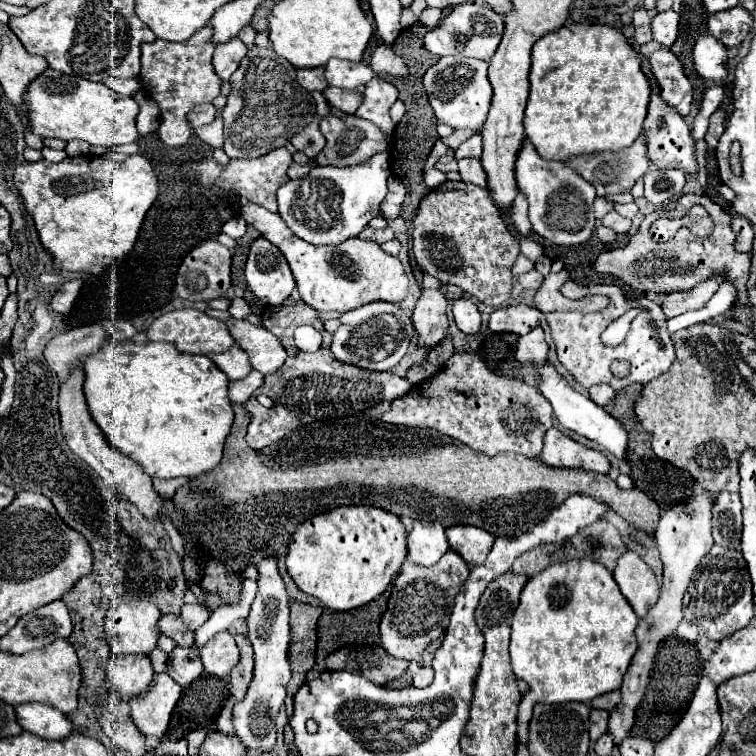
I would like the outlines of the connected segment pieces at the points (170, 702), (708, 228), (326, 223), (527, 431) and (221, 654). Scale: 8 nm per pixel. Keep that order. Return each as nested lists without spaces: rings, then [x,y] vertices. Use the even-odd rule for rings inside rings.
[[[158,673],[148,691],[130,701],[132,721],[142,735],[154,735],[158,739],[164,737],[180,693],[182,687],[168,673]]]
[[[700,205],[692,207],[692,209],[686,213],[686,217],[682,219],[682,223],[684,223],[684,227],[688,227],[696,237],[706,237],[706,235],[712,233],[712,219],[710,219],[710,215],[706,213],[706,209],[700,207]]]
[[[378,153],[370,161],[356,167],[312,167],[312,171],[300,179],[290,179],[284,183],[278,193],[278,215],[286,221],[286,225],[304,241],[312,245],[340,245],[350,237],[356,237],[372,217],[378,217],[380,203],[386,195],[386,179],[390,175],[390,155]]]
[[[462,351],[452,355],[438,375],[414,385],[410,393],[392,401],[382,421],[406,427],[432,427],[484,455],[514,451],[534,459],[542,449],[544,433],[552,427],[552,407],[538,389],[492,373],[476,353]]]
[[[220,631],[216,633],[202,649],[200,649],[200,659],[204,663],[206,673],[226,679],[232,671],[232,667],[238,663],[240,653],[238,645],[232,637],[230,631]]]

